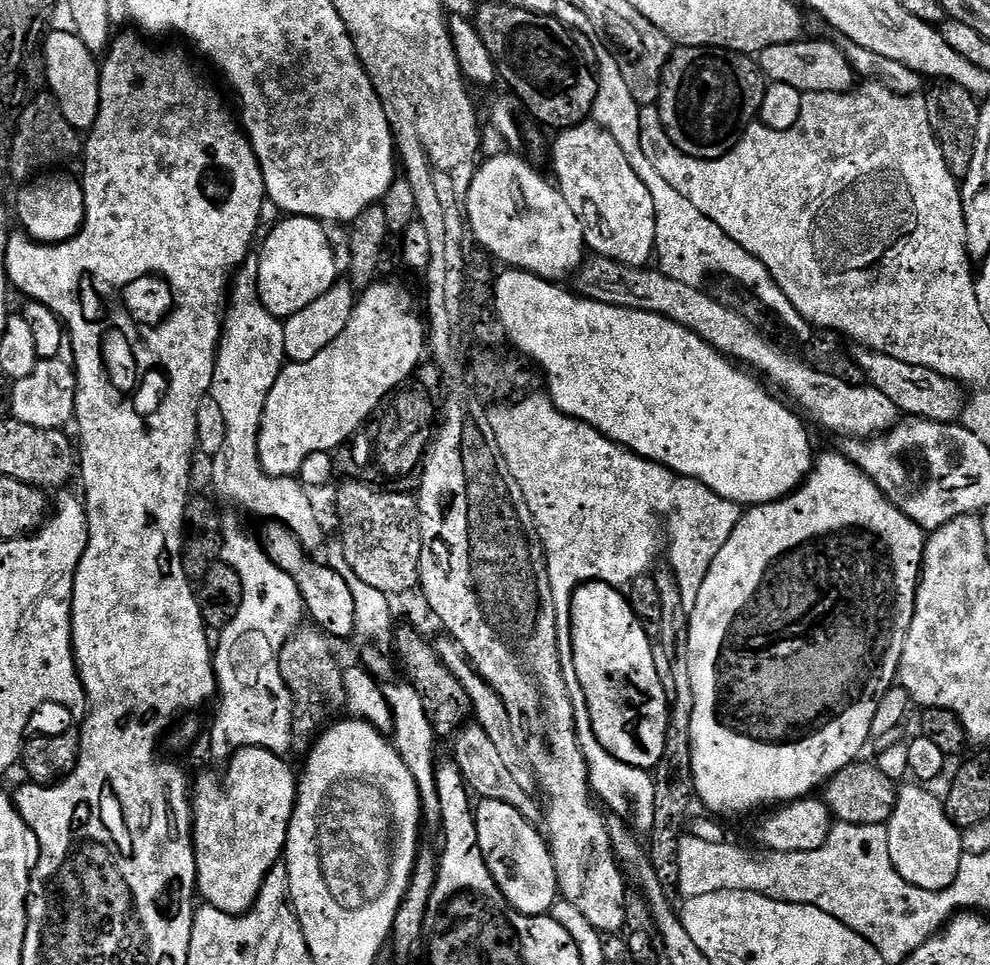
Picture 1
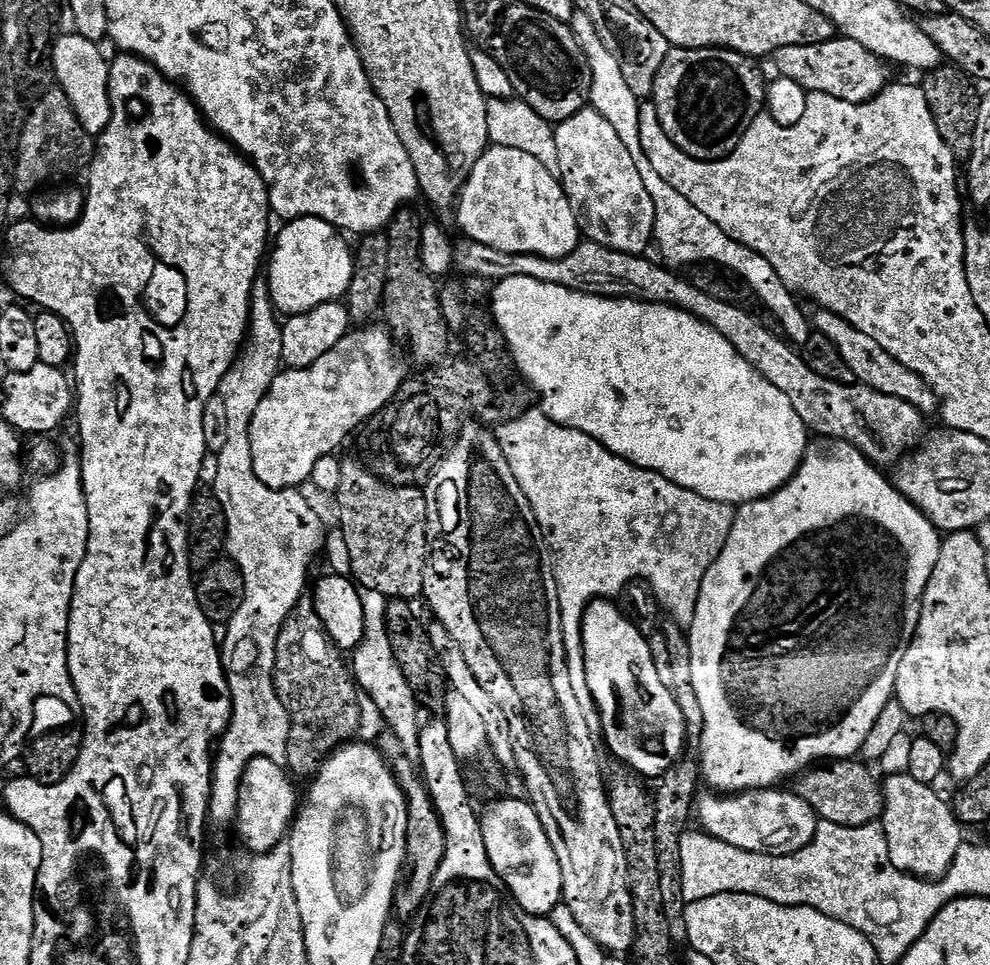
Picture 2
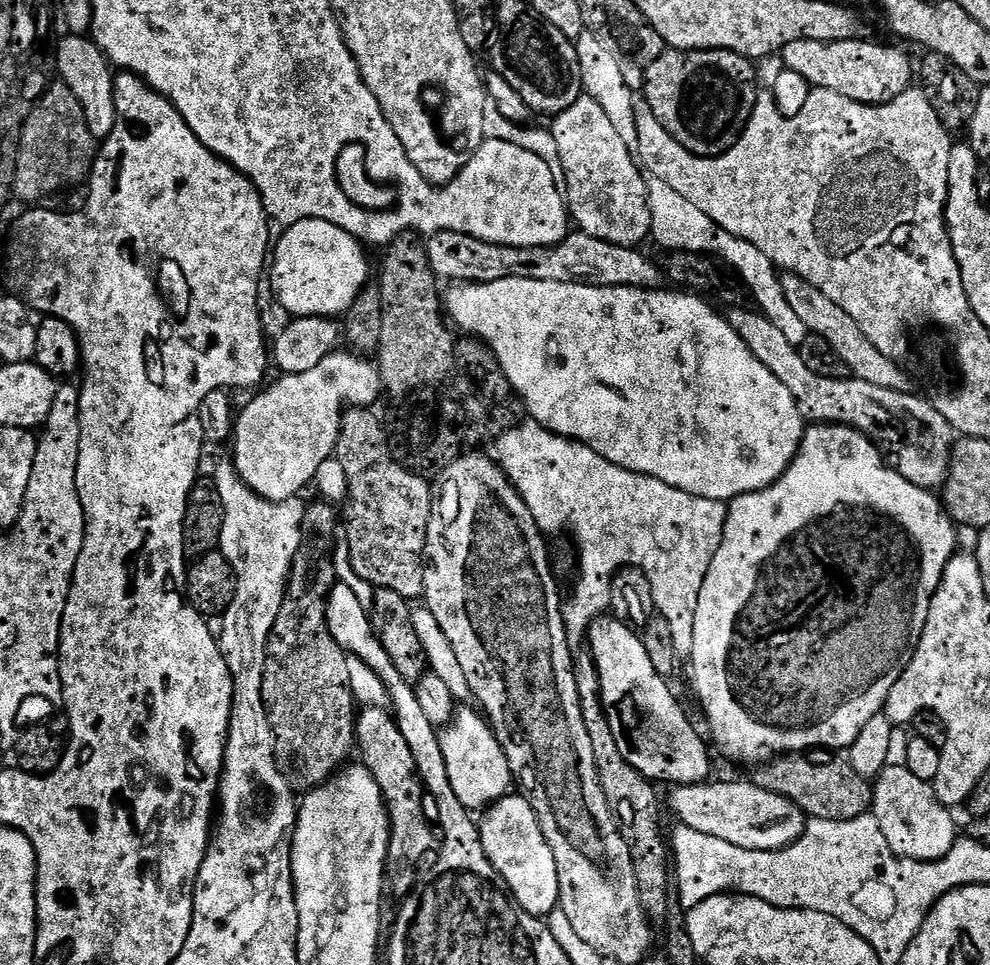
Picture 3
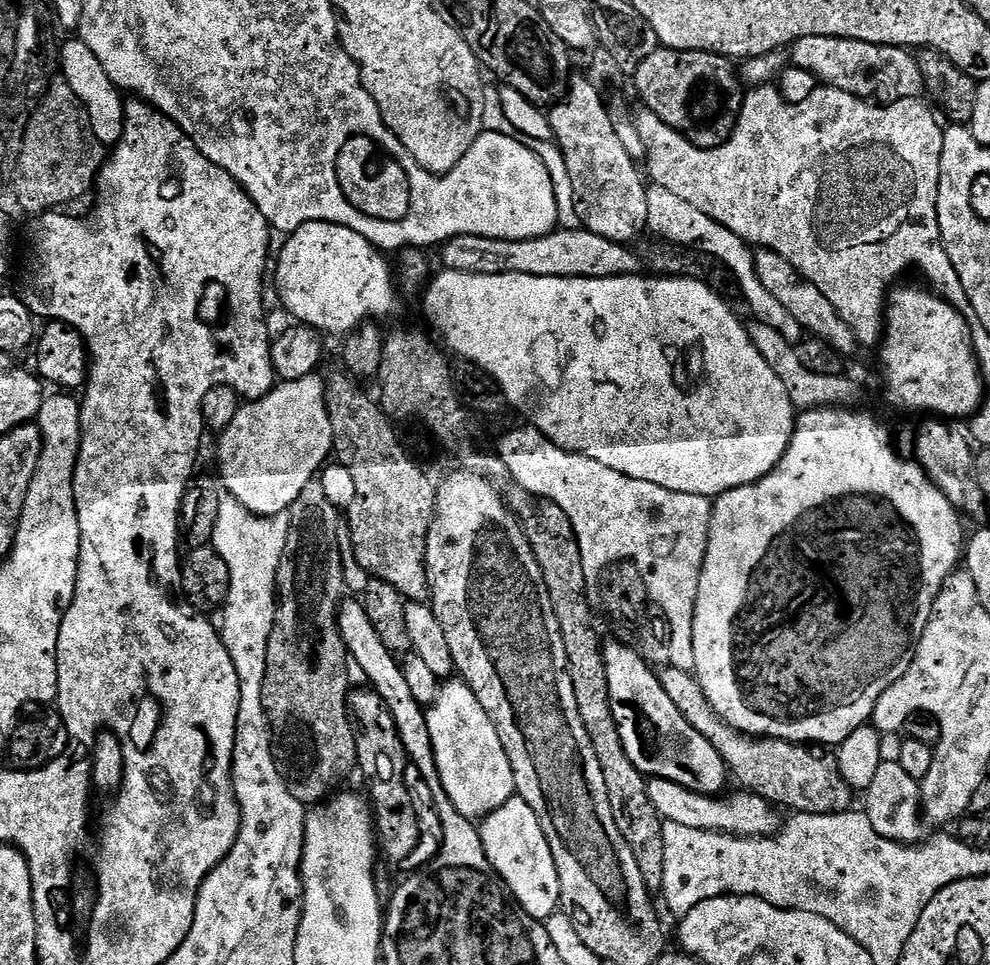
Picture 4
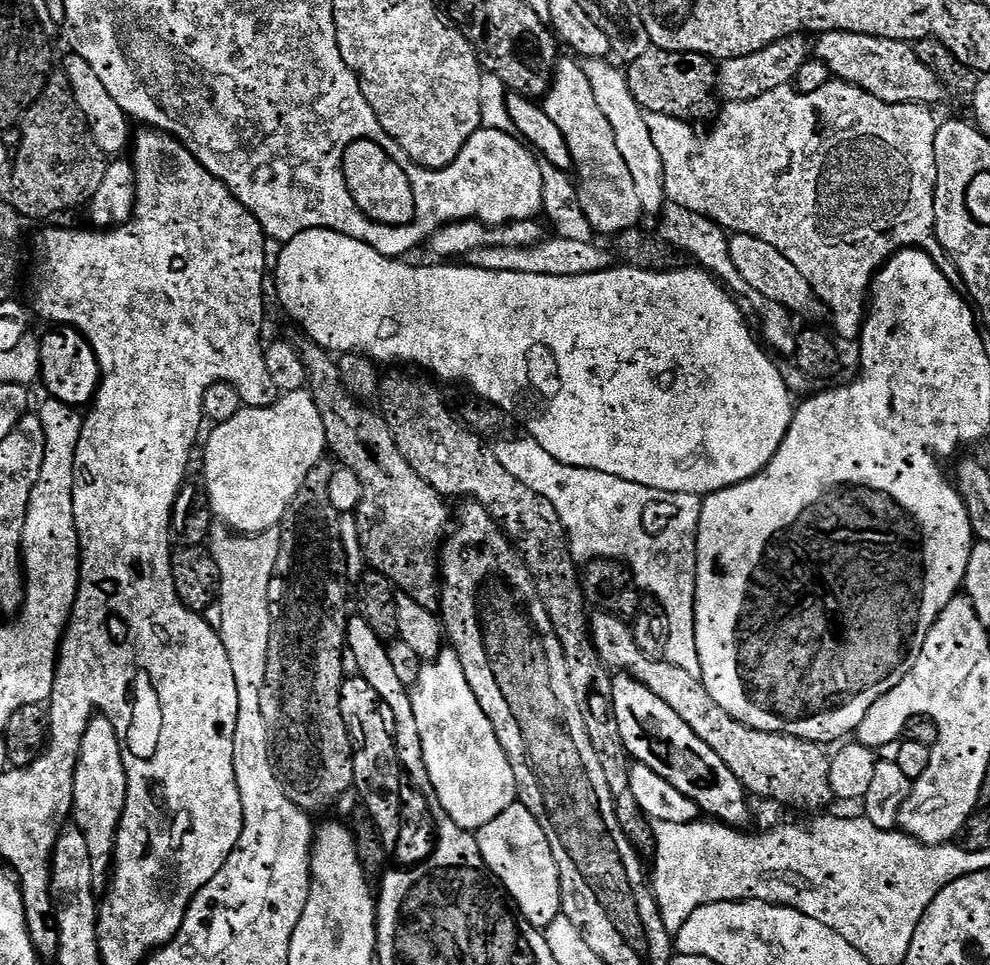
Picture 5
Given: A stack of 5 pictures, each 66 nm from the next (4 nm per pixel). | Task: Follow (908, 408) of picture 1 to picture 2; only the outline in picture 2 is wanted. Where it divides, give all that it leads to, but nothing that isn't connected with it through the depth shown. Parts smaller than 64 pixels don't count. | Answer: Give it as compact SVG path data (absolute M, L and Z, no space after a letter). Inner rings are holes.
M817 307L815 311L816 313L811 313L810 316L811 327L826 338L830 338L834 346L838 346L838 354L842 354L846 366L854 370L859 383L864 384L870 390L878 390L878 394L890 394L894 398L902 398L902 402L910 402L910 406L914 406L922 413L931 414L937 411L936 393L924 383L924 379L914 374L914 370L906 370L906 366L902 366L902 362L886 354L886 350L882 350L882 346L878 346L878 342L874 342L870 334L862 334L862 330L850 326L846 318L821 307Z

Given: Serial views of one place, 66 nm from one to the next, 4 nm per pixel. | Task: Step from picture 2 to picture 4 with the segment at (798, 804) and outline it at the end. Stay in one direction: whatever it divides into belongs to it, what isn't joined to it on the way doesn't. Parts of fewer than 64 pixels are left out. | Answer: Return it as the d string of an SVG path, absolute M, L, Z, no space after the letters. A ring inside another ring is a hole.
M653 777L647 783L648 797L661 819L687 829L724 832L735 836L773 836L782 826L779 811L768 800L752 792L736 791L732 796L713 797L691 792L688 788L666 779ZM728 796L728 797L727 797ZM778 813L778 814L777 814Z

